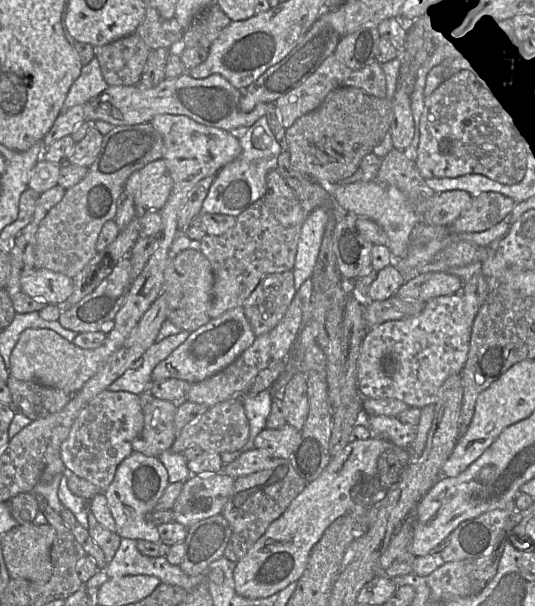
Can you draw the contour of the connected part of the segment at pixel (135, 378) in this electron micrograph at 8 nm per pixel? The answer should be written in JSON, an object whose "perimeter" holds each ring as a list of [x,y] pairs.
{"perimeter":[[[182,330],[178,334],[155,342],[131,368],[110,384],[108,390],[129,392],[137,396],[149,391],[154,368],[180,346],[189,335],[188,331]]]}

